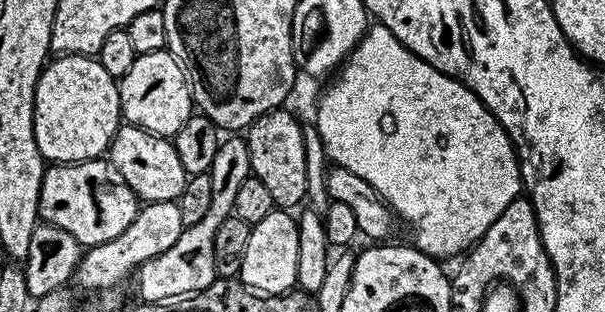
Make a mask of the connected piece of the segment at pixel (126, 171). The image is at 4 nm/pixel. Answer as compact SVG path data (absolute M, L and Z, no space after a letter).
M120 124L119 130L111 141L109 164L125 179L125 183L135 192L140 202L174 201L178 202L181 191L185 191L185 183L189 174L181 167L181 159L177 156L174 140L158 137L135 125Z

